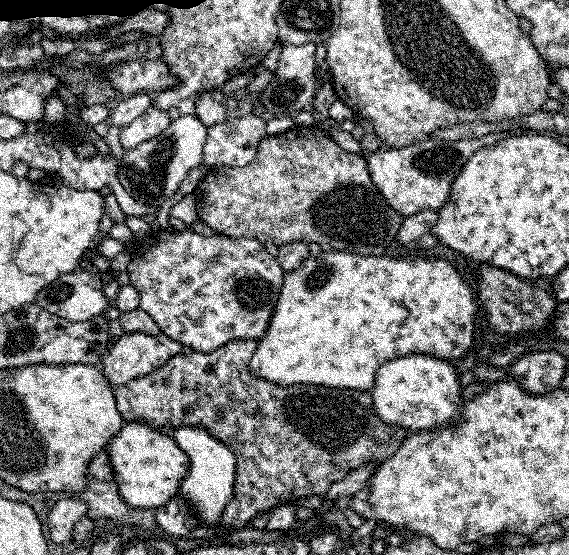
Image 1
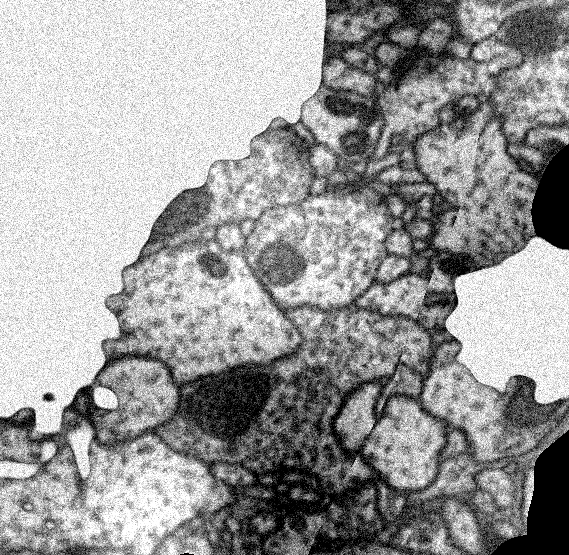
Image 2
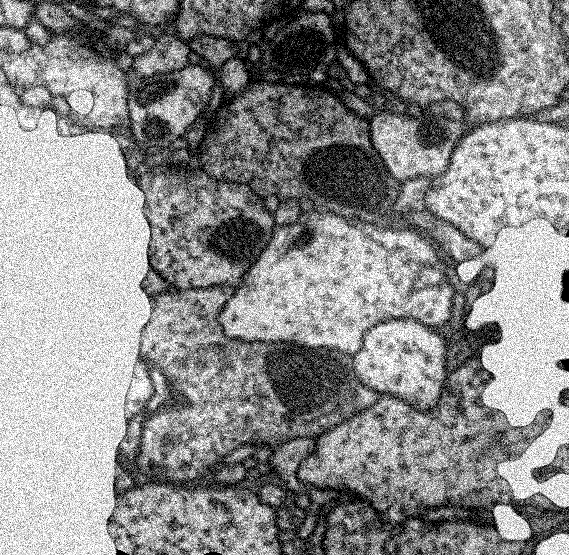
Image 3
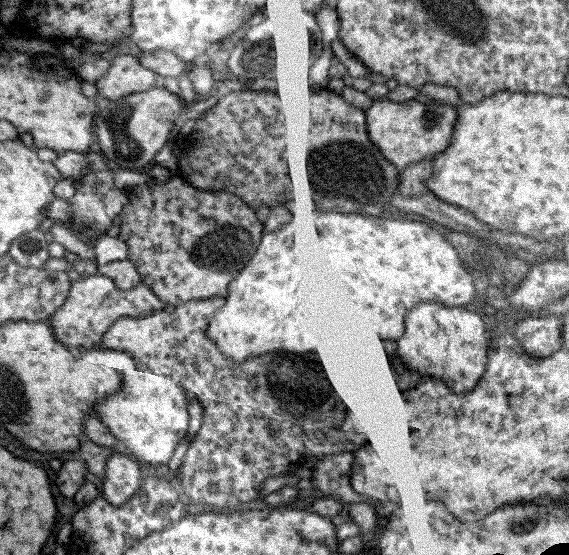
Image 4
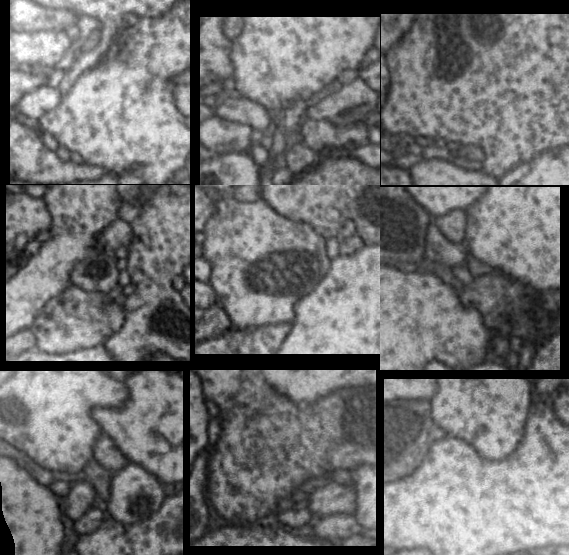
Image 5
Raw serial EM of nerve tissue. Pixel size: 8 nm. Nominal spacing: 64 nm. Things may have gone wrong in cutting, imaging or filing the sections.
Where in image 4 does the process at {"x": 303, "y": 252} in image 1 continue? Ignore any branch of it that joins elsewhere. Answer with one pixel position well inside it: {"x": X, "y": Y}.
{"x": 279, "y": 216}

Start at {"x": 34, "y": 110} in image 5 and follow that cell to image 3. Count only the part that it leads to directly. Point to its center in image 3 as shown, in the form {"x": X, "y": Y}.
{"x": 9, "y": 40}

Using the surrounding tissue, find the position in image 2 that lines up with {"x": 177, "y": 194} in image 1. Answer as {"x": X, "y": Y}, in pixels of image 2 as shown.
{"x": 329, "y": 151}

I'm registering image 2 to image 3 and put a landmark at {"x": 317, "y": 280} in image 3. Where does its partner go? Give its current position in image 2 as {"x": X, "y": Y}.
{"x": 206, "y": 310}

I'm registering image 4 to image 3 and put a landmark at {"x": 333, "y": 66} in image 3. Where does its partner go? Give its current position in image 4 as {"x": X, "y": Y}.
{"x": 330, "y": 61}

